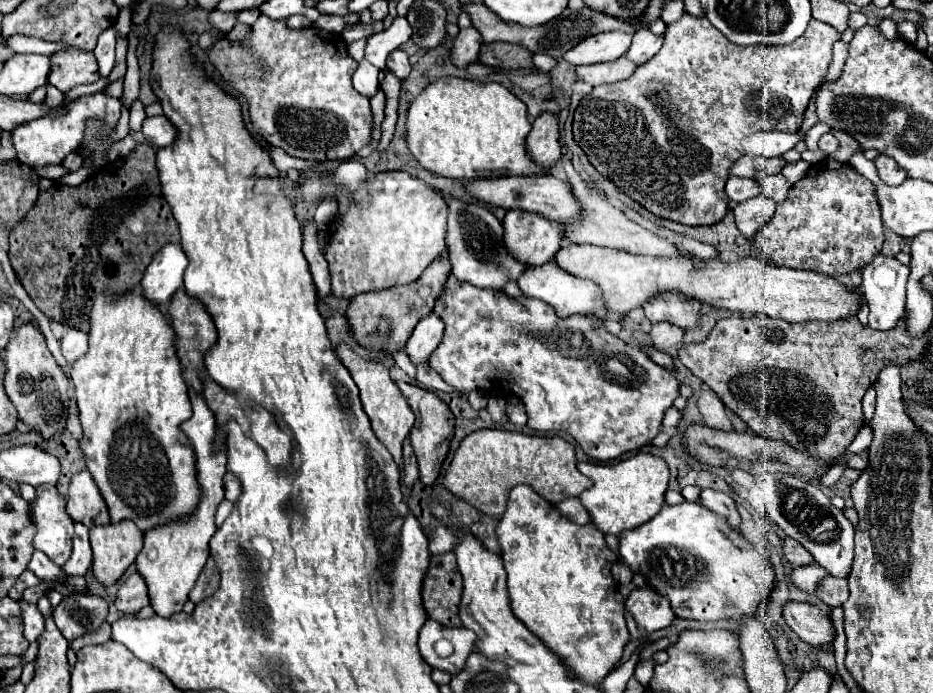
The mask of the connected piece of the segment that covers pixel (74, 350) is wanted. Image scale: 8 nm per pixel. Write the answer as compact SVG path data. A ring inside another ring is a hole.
M69 328L61 340L61 350L67 362L75 362L87 352L87 334L77 328Z

